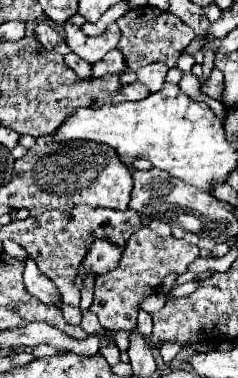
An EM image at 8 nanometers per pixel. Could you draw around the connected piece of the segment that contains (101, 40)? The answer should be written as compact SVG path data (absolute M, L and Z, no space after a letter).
M66 23L64 25L64 41L66 45L72 49L72 53L76 53L78 57L86 59L88 63L96 63L100 61L108 51L116 49L118 41L120 41L120 31L118 25L112 23L102 35L98 37L88 37L82 33L82 29L74 23Z

